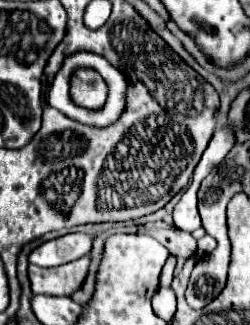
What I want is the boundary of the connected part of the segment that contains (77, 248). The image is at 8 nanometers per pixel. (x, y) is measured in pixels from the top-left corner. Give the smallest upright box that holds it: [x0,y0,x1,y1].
[29,233,93,267]

